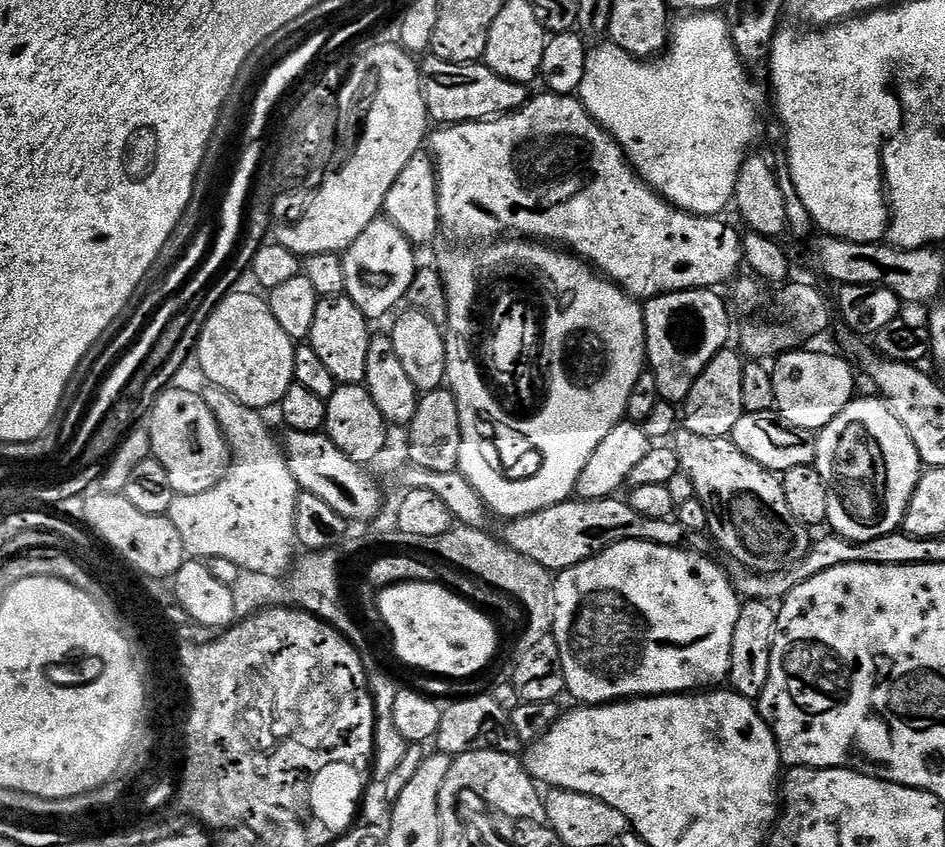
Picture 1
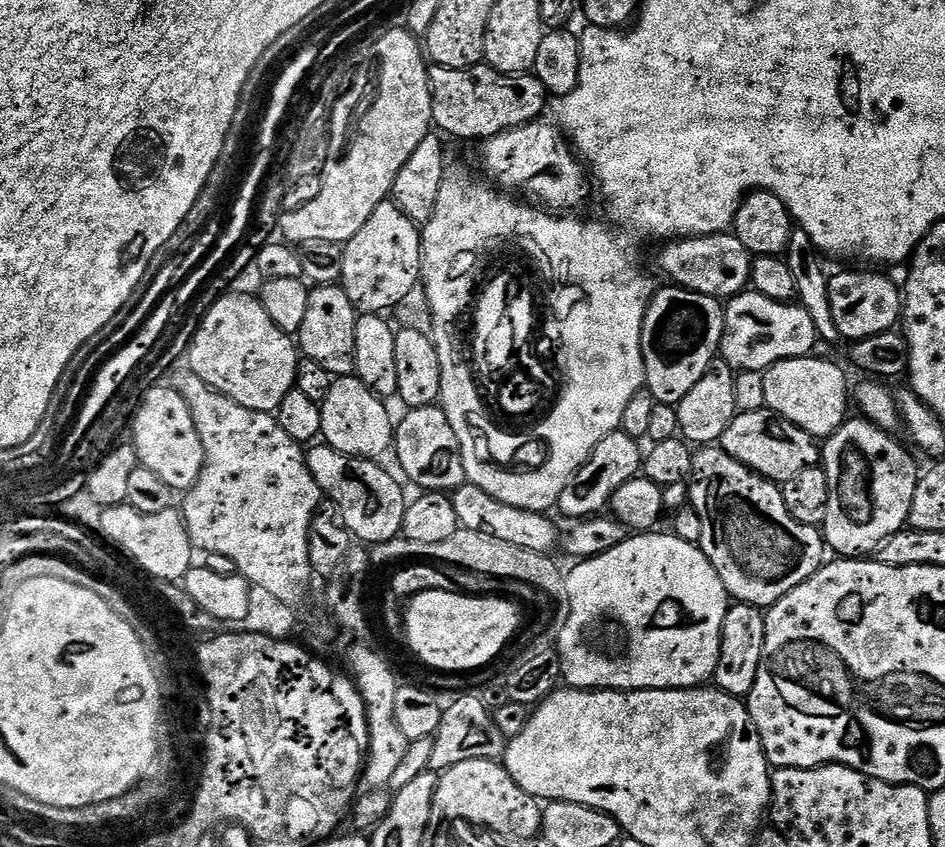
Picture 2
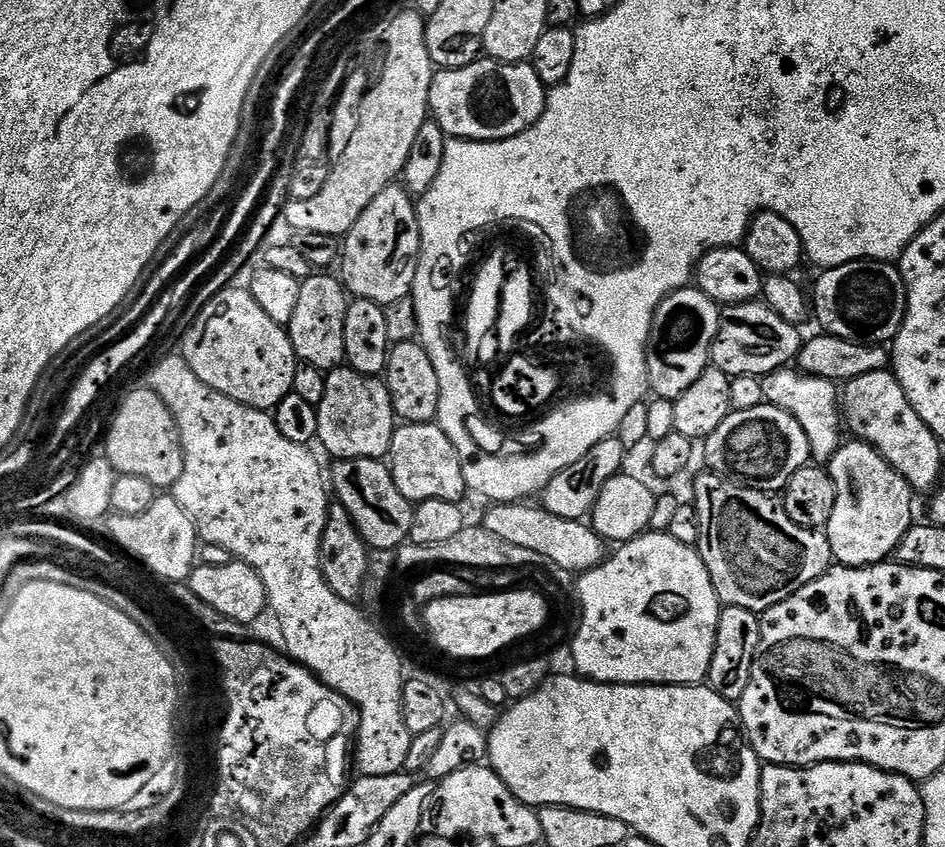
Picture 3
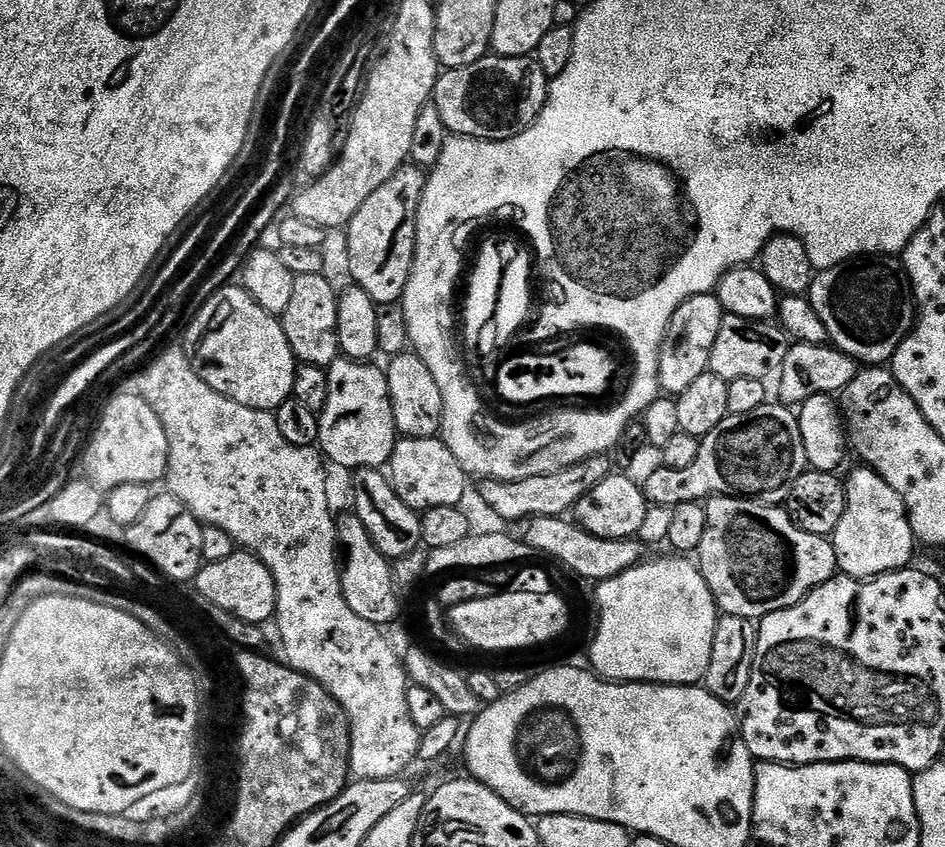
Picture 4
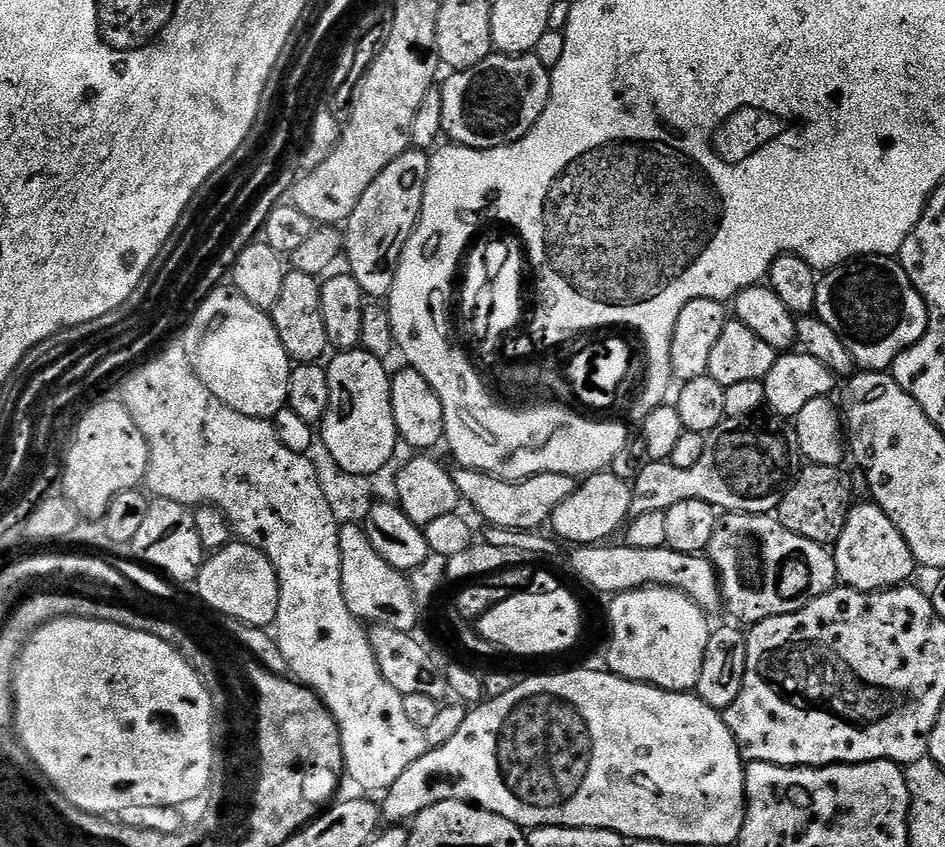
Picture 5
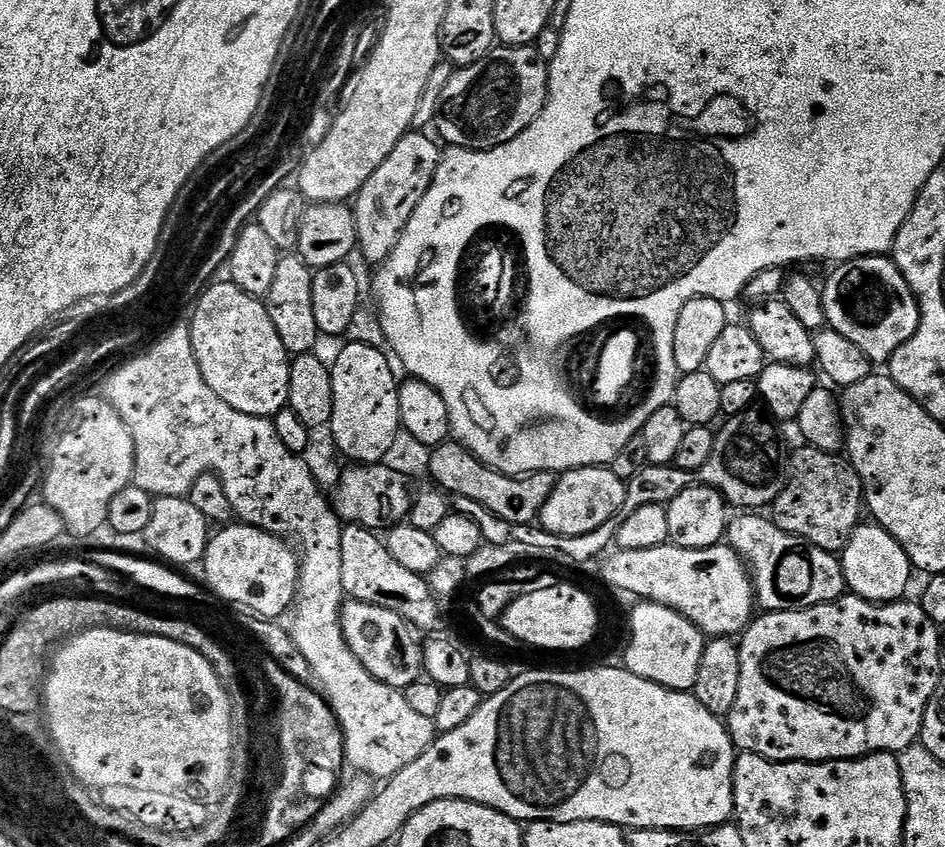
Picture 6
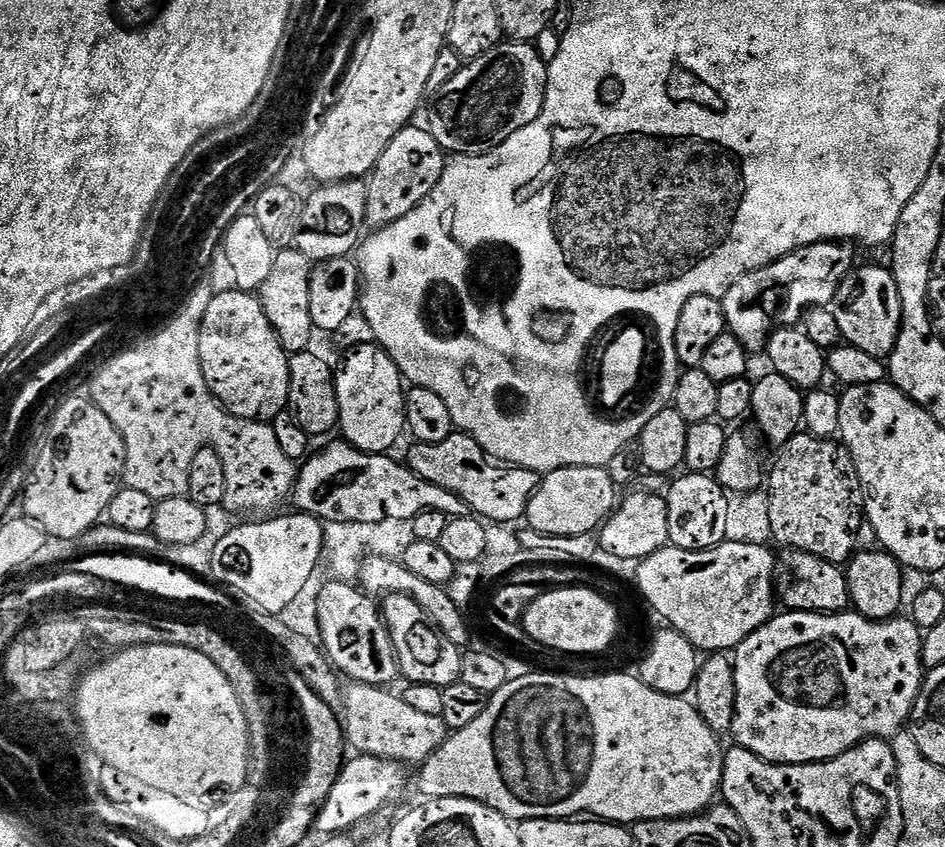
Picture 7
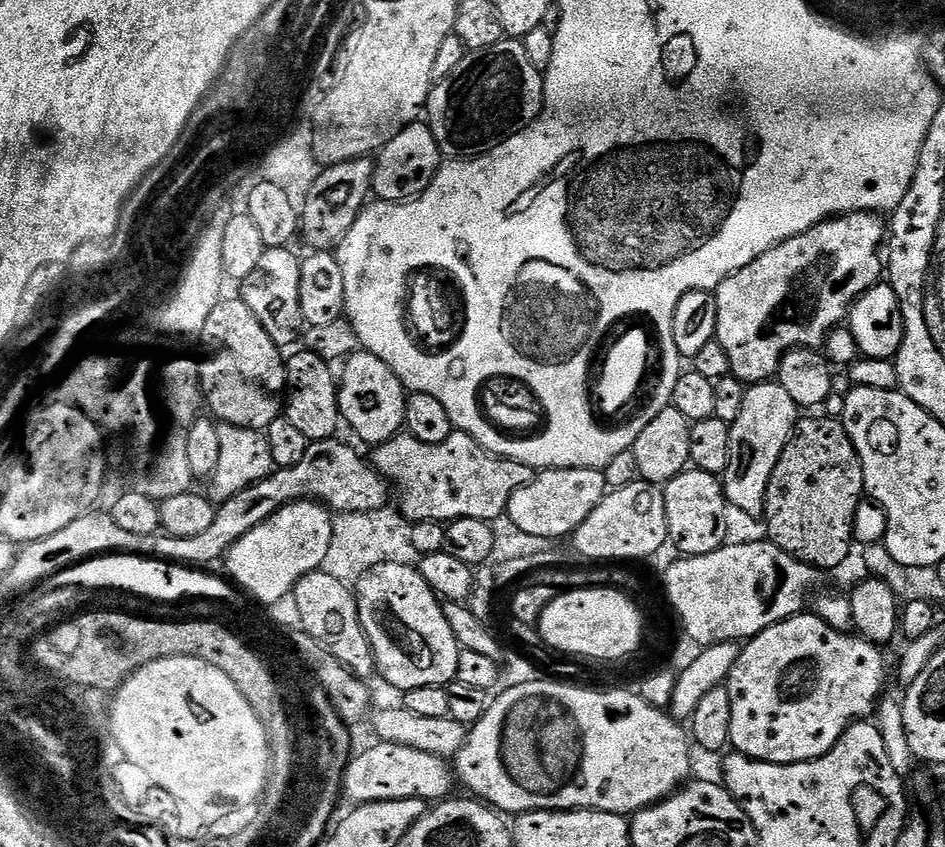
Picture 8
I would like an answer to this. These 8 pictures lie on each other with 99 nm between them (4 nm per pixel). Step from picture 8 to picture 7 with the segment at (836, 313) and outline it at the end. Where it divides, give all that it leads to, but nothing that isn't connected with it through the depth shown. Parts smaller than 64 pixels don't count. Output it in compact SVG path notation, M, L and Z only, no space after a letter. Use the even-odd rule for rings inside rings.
M844 242L811 244L738 278L722 297L727 331L733 332L749 353L763 353L776 329L799 325L809 310L831 305L841 282L854 268L848 248Z

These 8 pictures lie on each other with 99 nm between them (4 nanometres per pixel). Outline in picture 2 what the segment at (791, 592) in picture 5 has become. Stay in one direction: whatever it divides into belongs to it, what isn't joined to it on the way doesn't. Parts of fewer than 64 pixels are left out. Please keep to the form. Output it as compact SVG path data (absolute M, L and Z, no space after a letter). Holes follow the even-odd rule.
M704 446L693 455L692 474L687 485L690 502L698 510L698 518L702 518L702 538L698 546L714 570L718 570L718 578L722 578L722 586L733 601L767 610L790 594L794 586L802 586L802 582L825 563L826 545L821 529L794 519L790 510L786 510L781 485L742 466L730 458L723 447Z

